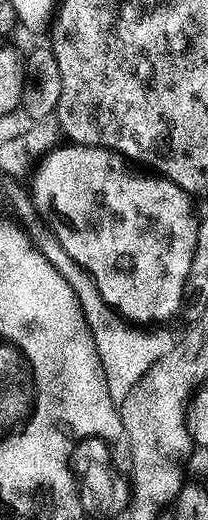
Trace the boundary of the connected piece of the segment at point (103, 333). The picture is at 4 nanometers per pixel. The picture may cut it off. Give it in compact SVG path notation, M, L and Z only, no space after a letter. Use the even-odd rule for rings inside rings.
M99 307L96 313L93 311L87 313L87 326L91 328L91 334L95 340L97 355L101 359L101 367L105 375L105 383L109 387L109 395L116 403L125 400L146 373L168 353L173 344L173 337L169 334L147 334L147 331L140 331L116 319L103 307Z

